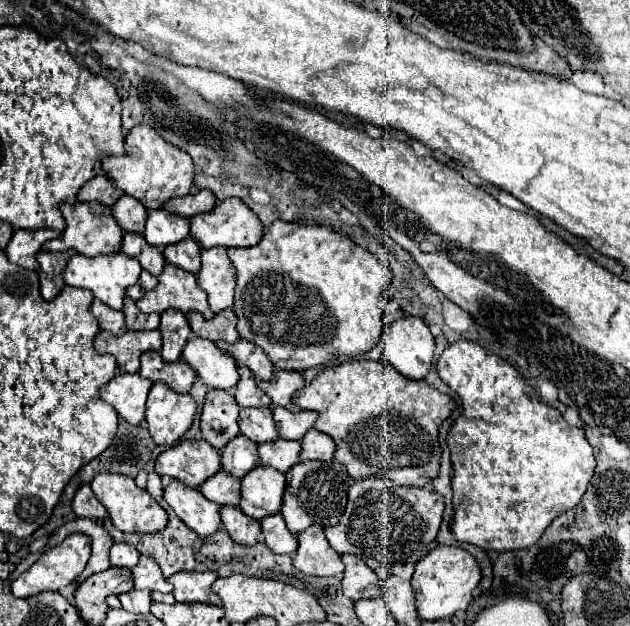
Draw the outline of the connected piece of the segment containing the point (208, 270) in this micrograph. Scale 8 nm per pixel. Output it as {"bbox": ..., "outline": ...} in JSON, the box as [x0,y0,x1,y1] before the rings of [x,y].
{"bbox":[197,247,235,313],"outline":[[[211,247],[201,251],[201,271],[197,273],[197,283],[207,293],[213,313],[233,305],[235,267],[227,257],[225,247]]]}

